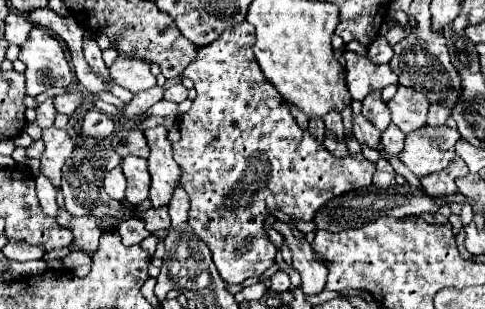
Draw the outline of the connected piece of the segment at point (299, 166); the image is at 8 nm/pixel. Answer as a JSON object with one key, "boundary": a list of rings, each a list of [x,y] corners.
{"boundary":[[[242,21],[240,25],[234,25],[232,29],[226,29],[212,45],[206,45],[206,47],[200,47],[198,49],[196,59],[182,73],[184,77],[190,77],[194,81],[194,89],[196,89],[198,95],[196,95],[196,99],[192,103],[192,109],[182,115],[182,121],[180,121],[180,135],[182,137],[180,137],[180,141],[178,143],[172,143],[172,147],[174,147],[174,159],[182,167],[180,185],[186,189],[186,193],[190,197],[188,225],[194,229],[194,233],[212,251],[212,259],[214,259],[214,263],[218,267],[218,273],[220,273],[220,277],[226,283],[242,283],[248,277],[260,277],[266,269],[270,269],[274,265],[274,257],[278,253],[278,247],[270,241],[268,233],[264,231],[266,217],[274,215],[274,211],[282,211],[282,213],[286,213],[288,217],[292,217],[296,221],[312,221],[314,219],[314,213],[326,201],[330,201],[332,197],[338,197],[340,193],[346,193],[348,189],[358,189],[358,187],[370,185],[372,183],[372,175],[376,171],[376,165],[370,163],[368,159],[364,159],[362,155],[348,155],[344,159],[334,157],[328,149],[324,149],[322,145],[318,145],[316,139],[308,131],[302,131],[298,127],[296,119],[290,113],[290,105],[280,97],[280,93],[276,93],[276,89],[272,89],[272,85],[268,85],[268,81],[264,81],[264,75],[260,73],[260,67],[256,65],[256,57],[254,57],[254,49],[252,47],[254,47],[254,29],[252,29],[252,25],[248,21]]]}

